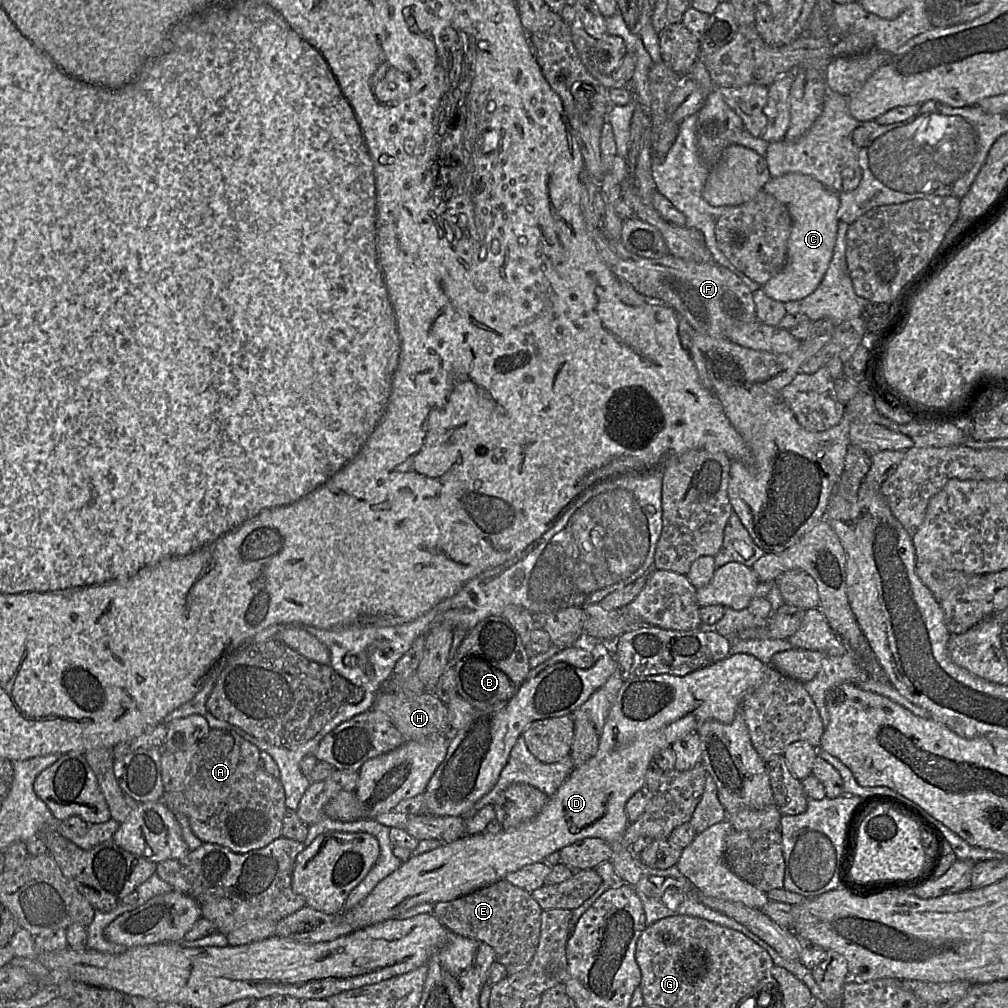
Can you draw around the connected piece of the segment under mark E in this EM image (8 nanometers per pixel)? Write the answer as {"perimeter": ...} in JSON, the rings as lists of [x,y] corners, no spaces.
{"perimeter":[[[499,880],[456,899],[437,902],[433,915],[459,936],[489,945],[508,974],[524,970],[533,959],[540,939],[542,909],[531,894],[506,880]]]}

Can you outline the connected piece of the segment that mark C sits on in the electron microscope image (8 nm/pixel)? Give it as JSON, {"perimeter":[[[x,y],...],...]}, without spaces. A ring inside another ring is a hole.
{"perimeter":[[[801,173],[771,177],[763,191],[773,195],[788,208],[792,230],[784,268],[761,288],[770,298],[783,303],[803,299],[819,286],[832,260],[839,224],[839,197],[820,181]]]}

